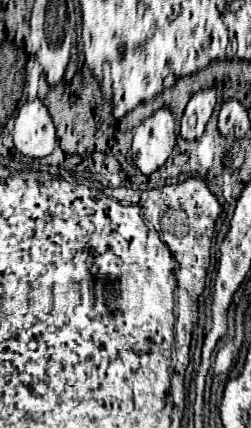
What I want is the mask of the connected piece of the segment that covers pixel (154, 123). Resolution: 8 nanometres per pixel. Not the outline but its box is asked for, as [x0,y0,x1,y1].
[132,108,176,176]

